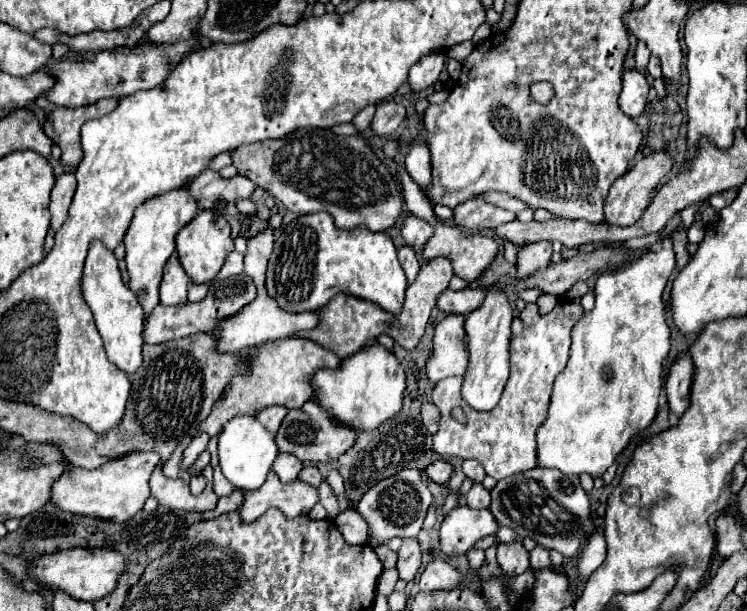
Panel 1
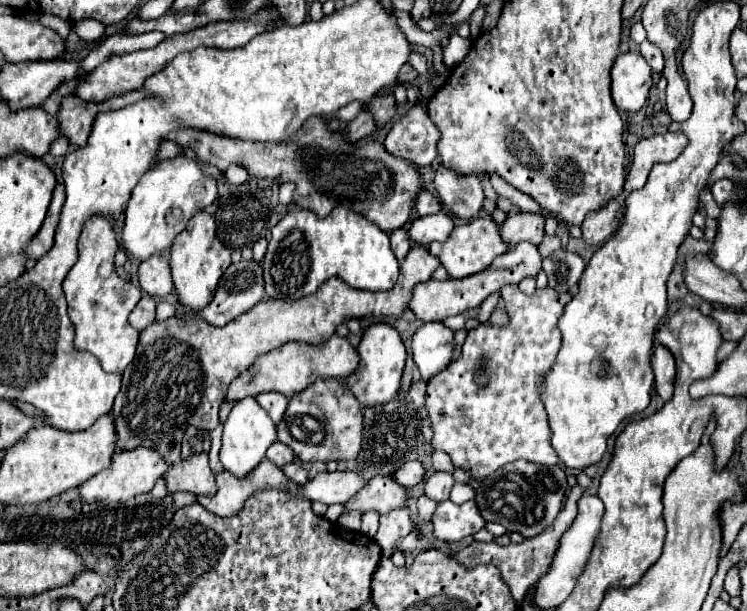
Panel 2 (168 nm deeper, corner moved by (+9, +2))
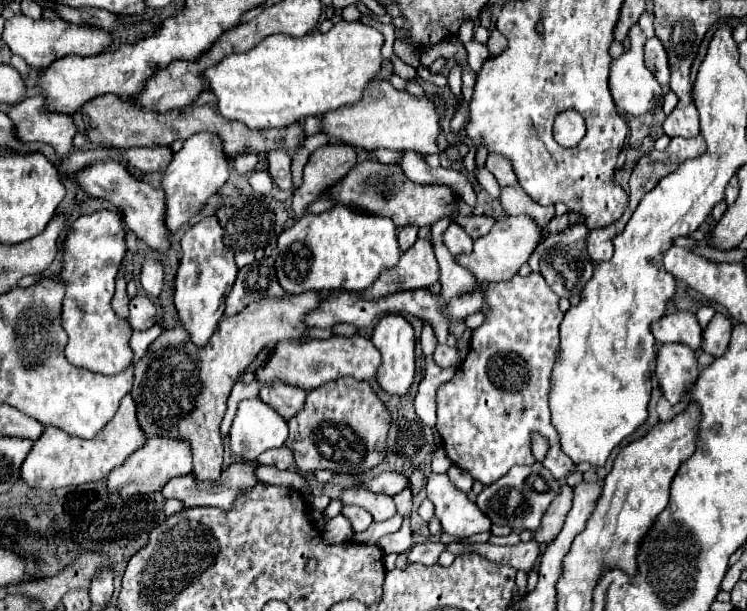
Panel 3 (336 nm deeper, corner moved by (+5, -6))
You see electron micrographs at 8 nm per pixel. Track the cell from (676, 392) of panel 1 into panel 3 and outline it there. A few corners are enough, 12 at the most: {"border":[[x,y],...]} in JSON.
{"border":[[659,345],[655,375],[665,399],[677,405],[699,377],[685,345]]}

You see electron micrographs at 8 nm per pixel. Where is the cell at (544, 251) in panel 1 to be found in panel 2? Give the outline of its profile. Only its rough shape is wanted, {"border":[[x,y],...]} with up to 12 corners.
{"border":[[507,213],[501,235],[509,247],[539,245],[541,213]]}

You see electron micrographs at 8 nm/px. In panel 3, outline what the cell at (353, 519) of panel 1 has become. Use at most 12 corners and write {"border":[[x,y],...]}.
{"border":[[343,507],[353,531],[365,531],[373,517],[361,507]]}

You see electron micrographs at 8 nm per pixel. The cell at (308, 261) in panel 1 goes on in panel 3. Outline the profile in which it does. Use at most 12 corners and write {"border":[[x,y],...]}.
{"border":[[345,205],[277,237],[285,293],[365,291],[401,257],[391,219]]}

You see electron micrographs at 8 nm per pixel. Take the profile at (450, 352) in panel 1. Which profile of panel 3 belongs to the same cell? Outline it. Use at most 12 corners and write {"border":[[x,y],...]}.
{"border":[[437,345],[433,359],[439,367],[459,363],[459,351]]}

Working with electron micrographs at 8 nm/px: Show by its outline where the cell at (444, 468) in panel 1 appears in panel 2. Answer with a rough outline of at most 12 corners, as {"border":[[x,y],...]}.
{"border":[[419,461],[401,465],[391,477],[405,489],[423,481]]}

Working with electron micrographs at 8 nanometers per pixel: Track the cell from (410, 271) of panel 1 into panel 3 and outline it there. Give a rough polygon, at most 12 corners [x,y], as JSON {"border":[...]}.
{"border":[[417,227],[399,231],[399,247],[407,251],[417,239]]}

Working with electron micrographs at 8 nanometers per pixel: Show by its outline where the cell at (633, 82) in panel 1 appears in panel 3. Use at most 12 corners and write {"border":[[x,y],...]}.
{"border":[[645,35],[611,63],[609,89],[625,115],[645,115],[663,89],[643,63]]}

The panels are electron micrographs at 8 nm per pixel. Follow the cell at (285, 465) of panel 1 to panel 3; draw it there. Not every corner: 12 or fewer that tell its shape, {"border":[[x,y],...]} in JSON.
{"border":[[287,447],[271,449],[257,459],[259,465],[289,469],[293,451]]}

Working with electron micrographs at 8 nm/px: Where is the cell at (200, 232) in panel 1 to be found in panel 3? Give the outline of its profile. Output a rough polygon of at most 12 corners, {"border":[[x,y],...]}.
{"border":[[217,217],[181,239],[175,307],[197,345],[223,317],[233,249]]}

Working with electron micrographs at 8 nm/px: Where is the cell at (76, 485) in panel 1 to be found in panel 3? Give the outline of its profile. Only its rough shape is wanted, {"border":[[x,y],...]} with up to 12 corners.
{"border":[[153,437],[105,479],[107,491],[143,495],[191,473],[185,441]]}

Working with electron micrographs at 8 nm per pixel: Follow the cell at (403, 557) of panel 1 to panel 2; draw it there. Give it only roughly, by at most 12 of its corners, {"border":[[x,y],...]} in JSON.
{"border":[[409,507],[381,515],[375,543],[383,557],[395,543],[413,531]]}

